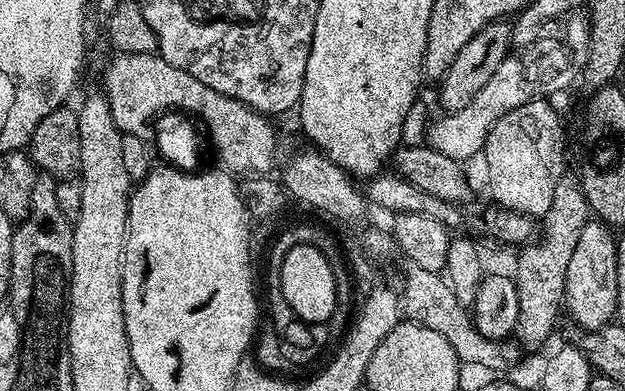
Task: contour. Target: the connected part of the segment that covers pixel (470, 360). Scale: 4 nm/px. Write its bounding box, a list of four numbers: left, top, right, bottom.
[402,265,521,370]

